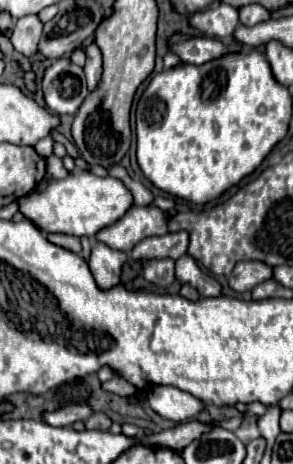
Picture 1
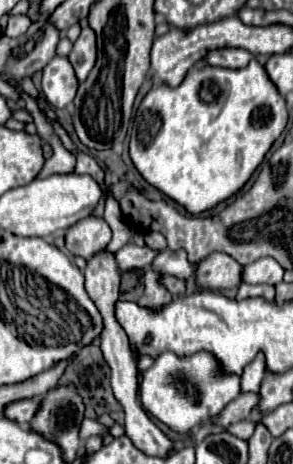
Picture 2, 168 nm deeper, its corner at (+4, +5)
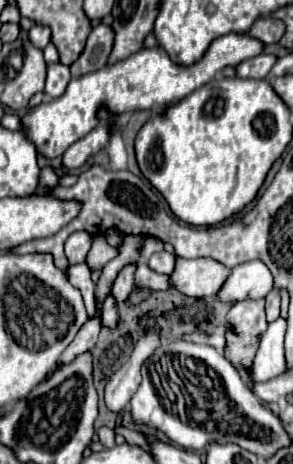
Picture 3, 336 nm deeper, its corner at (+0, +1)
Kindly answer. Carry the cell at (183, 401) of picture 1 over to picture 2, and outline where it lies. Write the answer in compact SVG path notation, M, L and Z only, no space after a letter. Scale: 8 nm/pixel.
M171 352L161 354L153 366L141 374L139 384L139 398L143 408L181 434L219 414L219 410L223 410L223 406L227 406L237 396L239 378L223 378L221 374L215 374L215 358L211 358L211 354L193 354L191 358L177 358Z

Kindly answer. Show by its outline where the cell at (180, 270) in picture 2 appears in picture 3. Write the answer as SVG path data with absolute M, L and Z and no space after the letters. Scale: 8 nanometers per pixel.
M167 250L155 252L155 254L151 254L147 264L151 270L155 270L159 274L171 274L171 270L175 268L175 254L167 252Z

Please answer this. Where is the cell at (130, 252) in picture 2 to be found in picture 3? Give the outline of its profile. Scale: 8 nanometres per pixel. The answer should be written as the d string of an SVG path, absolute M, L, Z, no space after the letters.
M133 264L131 266L125 266L119 272L119 278L115 280L115 286L113 286L113 292L111 292L111 296L115 298L117 304L123 304L129 298L131 290L133 290L133 272L135 272L135 266Z

